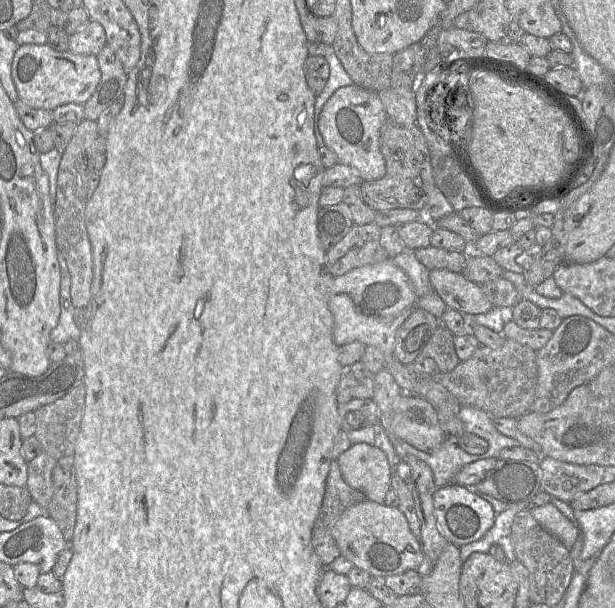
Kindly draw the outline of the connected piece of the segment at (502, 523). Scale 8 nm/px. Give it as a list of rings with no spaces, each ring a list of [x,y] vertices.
[[[529,503],[507,505],[508,507],[496,515],[493,526],[477,541],[459,546],[460,557],[464,563],[467,558],[474,552],[489,552],[493,544],[502,547],[508,561],[517,559],[511,527],[514,517],[520,511],[526,510]]]

